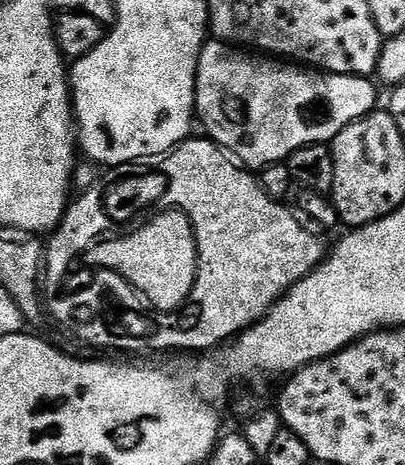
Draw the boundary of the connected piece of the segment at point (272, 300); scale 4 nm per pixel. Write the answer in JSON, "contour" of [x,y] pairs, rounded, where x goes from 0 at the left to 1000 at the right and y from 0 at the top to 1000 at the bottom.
{"contour":[[[516,303],[514,310],[459,310],[457,318],[447,318],[447,327],[437,335],[427,335],[432,344],[422,348],[457,348],[457,374],[462,374],[462,447],[474,458],[477,473],[484,473],[477,486],[477,501],[486,508],[486,604],[472,624],[464,652],[454,656],[435,675],[407,675],[395,682],[393,697],[383,710],[368,710],[368,746],[383,753],[390,746],[415,759],[427,748],[496,748],[486,753],[526,753],[538,744],[553,742],[558,735],[573,733],[595,720],[610,705],[622,705],[714,622],[728,617],[748,600],[760,594],[807,548],[807,533],[793,527],[793,516],[783,508],[770,508],[756,484],[721,454],[711,456],[706,443],[691,430],[672,430],[664,419],[644,406],[644,389],[622,368],[607,366],[578,338],[541,310]]]}

